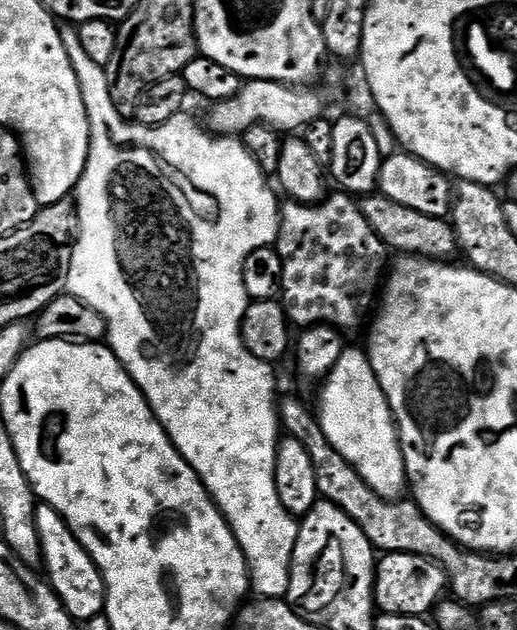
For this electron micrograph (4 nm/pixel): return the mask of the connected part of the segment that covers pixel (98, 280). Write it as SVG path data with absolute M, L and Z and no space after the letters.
M66 30L61 32L60 38L74 66L76 81L80 85L80 97L84 97L84 109L88 113L90 126L88 161L76 188L78 234L74 241L74 252L66 278L66 291L102 315L106 322L106 339L110 350L122 362L135 385L142 390L142 395L148 401L152 413L160 421L160 425L168 433L168 437L176 445L184 461L192 465L192 469L206 487L206 492L214 500L222 516L226 518L226 524L232 529L246 558L246 565L250 569L250 585L253 594L256 593L255 596L263 599L282 599L290 580L290 566L292 553L296 549L299 520L289 515L284 505L280 505L280 497L276 493L274 466L280 442L280 416L276 398L274 399L275 368L269 363L252 357L252 353L248 353L242 340L242 318L252 302L250 294L244 289L244 273L242 272L244 261L248 261L248 253L256 253L256 249L277 244L280 218L279 196L273 186L270 188L266 184L267 172L262 164L252 157L252 153L248 153L241 138L211 133L203 124L202 128L189 113L168 117L168 121L164 121L164 125L159 127L145 127L143 123L131 121L127 116L121 115L116 105L112 105L110 82L106 76L105 67L96 65L96 61L92 61L92 57L84 53L84 45L80 45L77 30Z

